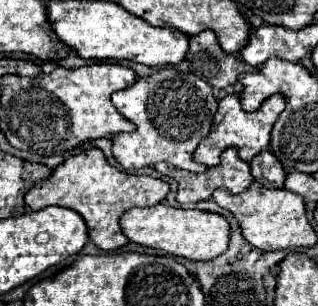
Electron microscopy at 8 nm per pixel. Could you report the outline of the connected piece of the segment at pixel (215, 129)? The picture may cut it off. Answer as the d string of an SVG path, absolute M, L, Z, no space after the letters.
M274 94L268 100L264 100L264 104L256 112L244 112L242 106L240 106L240 98L238 96L226 96L226 98L222 98L220 104L218 104L218 112L214 116L214 122L212 122L212 130L210 130L208 138L198 144L192 160L198 162L198 164L204 164L206 168L212 168L212 166L218 164L220 154L226 148L234 146L234 148L238 148L238 156L244 162L250 162L250 158L254 158L256 154L260 154L268 146L272 126L276 122L276 118L280 116L280 112L284 110L284 104L286 104L284 98L280 94Z

